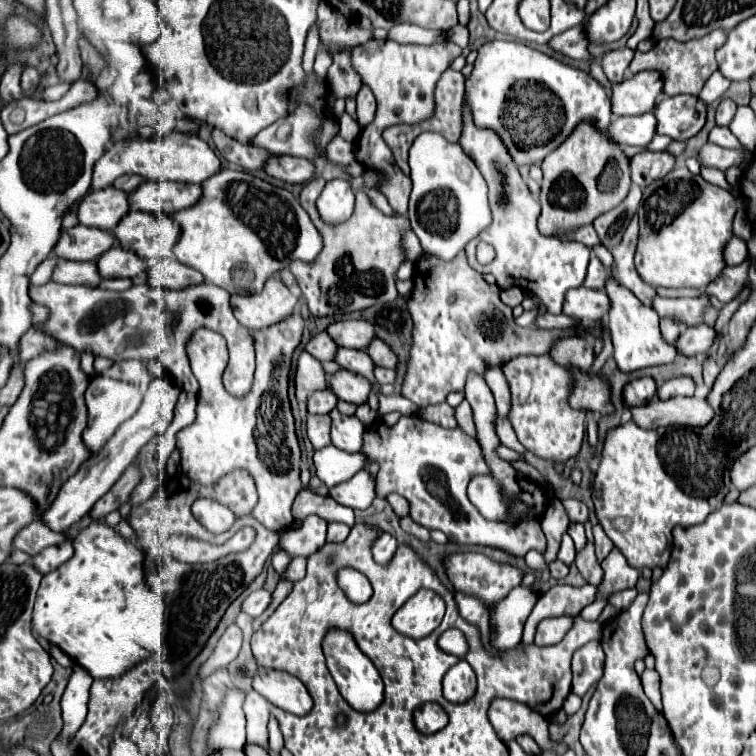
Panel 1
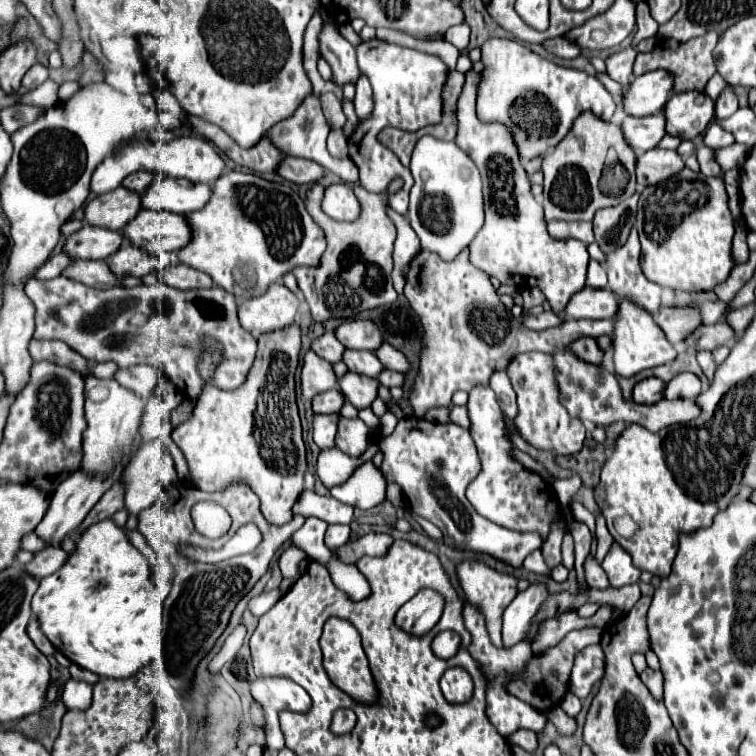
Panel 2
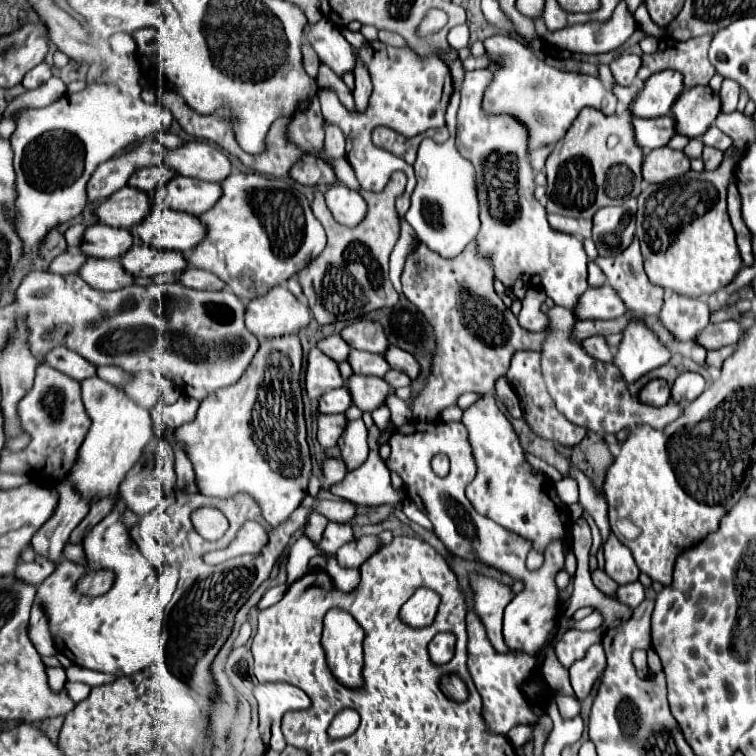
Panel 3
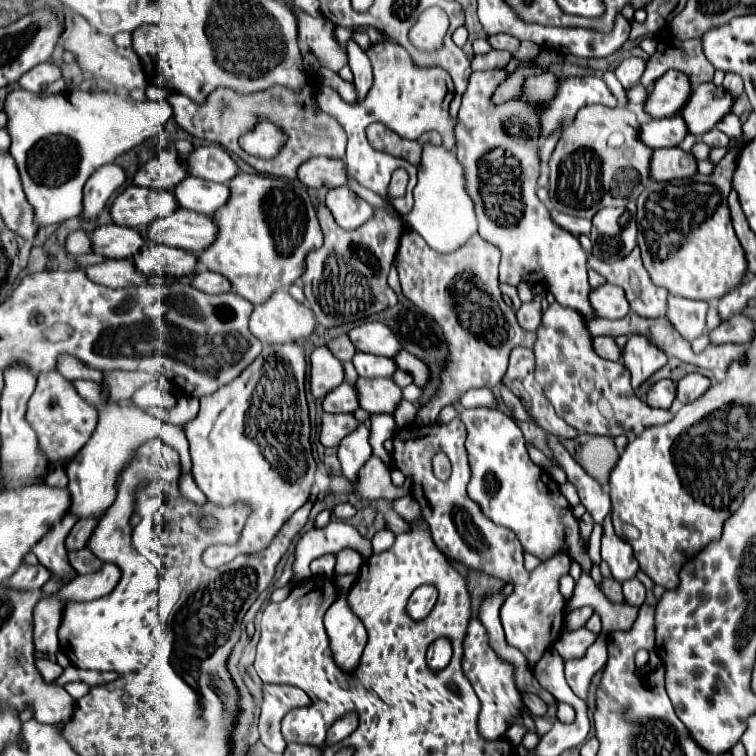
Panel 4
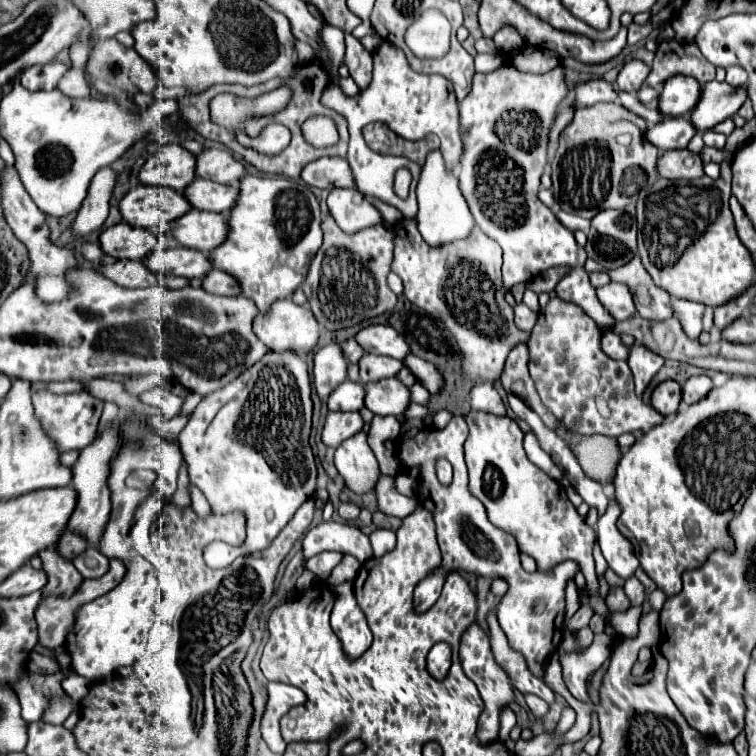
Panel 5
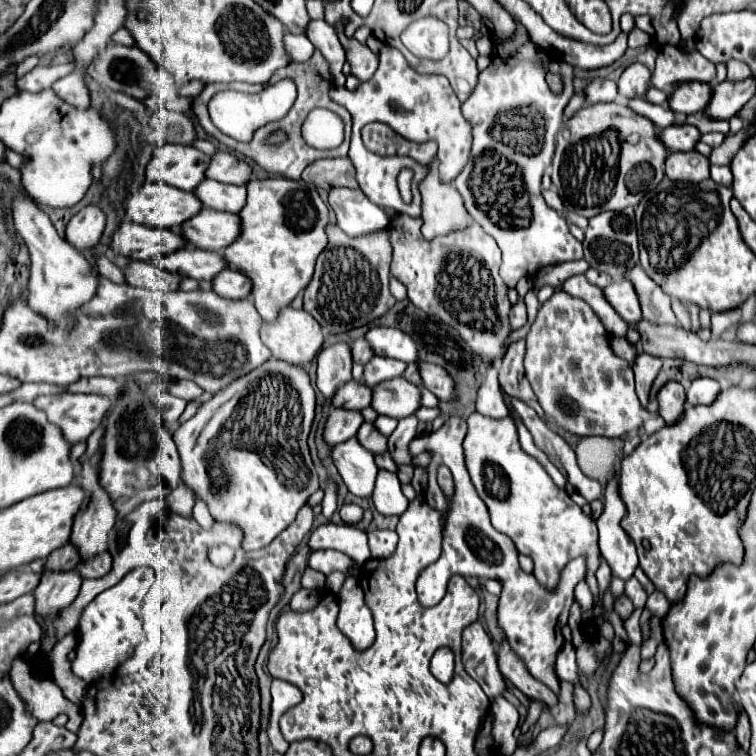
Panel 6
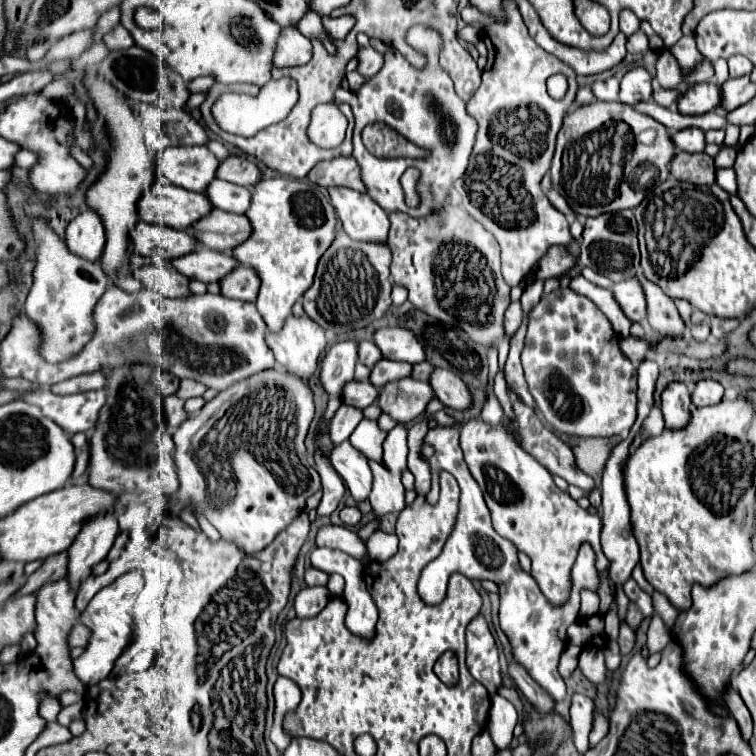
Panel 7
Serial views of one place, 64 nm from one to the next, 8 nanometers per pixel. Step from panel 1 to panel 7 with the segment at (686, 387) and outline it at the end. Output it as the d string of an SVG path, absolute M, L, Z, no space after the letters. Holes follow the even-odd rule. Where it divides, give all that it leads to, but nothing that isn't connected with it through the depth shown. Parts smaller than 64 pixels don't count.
M700 380L692 394L694 406L714 406L720 404L724 396L724 388L716 380Z

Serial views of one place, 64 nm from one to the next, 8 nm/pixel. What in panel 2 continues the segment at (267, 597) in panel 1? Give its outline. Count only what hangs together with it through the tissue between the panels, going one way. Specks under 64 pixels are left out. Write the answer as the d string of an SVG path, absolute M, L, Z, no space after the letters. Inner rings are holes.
M279 589L270 590L270 592L262 592L260 596L256 596L256 598L250 600L248 608L250 608L250 612L252 612L254 616L262 616L264 612L268 612L268 610L280 600L281 596L282 594Z

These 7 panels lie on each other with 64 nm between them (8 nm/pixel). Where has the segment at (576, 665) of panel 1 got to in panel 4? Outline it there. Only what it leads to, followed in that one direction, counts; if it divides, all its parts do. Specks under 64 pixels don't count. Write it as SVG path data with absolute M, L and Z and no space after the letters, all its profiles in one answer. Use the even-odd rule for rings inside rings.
M600 634L596 638L596 642L586 650L586 654L582 658L572 658L564 662L564 674L566 674L566 682L572 688L572 692L586 700L588 694L588 686L592 676L606 664L608 652L606 652L606 636Z

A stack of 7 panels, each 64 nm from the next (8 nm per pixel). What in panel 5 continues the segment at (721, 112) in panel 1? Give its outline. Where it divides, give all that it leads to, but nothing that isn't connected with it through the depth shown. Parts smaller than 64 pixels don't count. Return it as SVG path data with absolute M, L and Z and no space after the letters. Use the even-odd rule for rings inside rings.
M740 66L726 68L726 82L728 84L742 86L742 84L746 84L746 80L748 80L748 72L744 72L744 68L740 68Z

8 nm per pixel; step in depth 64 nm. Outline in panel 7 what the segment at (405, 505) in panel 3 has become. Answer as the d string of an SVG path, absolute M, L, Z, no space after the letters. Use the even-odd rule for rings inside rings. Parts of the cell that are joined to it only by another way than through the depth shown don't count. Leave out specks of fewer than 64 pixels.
M398 424L394 430L388 432L384 440L384 456L382 462L372 462L372 492L370 492L370 504L372 512L376 516L384 516L388 512L400 512L404 510L404 486L400 482L402 472L406 470L406 430L402 424Z

